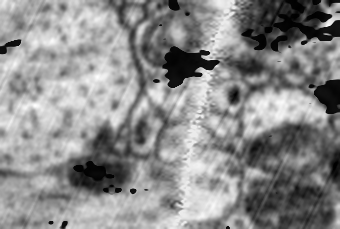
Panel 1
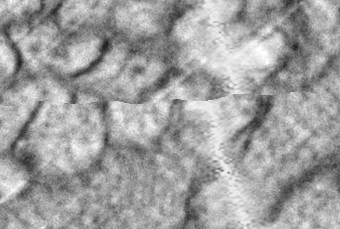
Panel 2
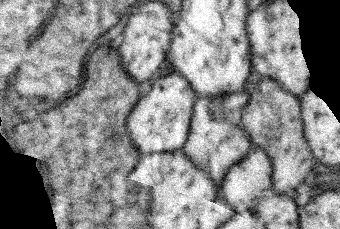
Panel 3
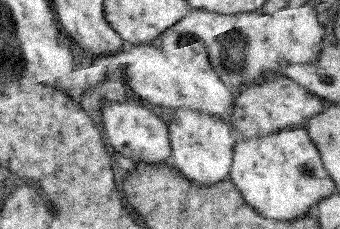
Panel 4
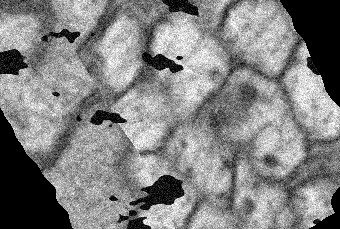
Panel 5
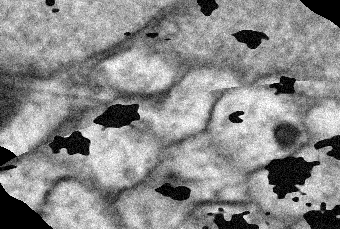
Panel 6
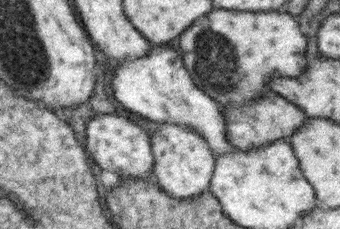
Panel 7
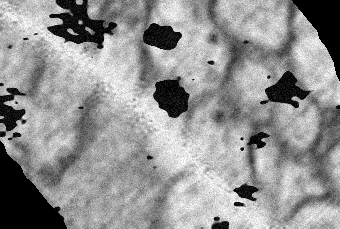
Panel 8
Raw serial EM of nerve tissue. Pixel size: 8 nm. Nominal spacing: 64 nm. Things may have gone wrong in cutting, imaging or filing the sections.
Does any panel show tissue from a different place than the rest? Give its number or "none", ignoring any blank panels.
1

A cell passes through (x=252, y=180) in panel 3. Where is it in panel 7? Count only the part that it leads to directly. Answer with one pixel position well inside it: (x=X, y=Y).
(x=330, y=89)

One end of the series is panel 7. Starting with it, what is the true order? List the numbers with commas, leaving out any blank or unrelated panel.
7, 4, 5, 6, 8, 2, 3

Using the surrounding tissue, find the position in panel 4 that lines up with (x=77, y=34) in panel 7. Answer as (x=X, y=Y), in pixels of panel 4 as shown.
(x=58, y=40)

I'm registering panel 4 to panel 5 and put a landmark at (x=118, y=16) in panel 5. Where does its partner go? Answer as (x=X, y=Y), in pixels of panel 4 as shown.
(x=99, y=108)

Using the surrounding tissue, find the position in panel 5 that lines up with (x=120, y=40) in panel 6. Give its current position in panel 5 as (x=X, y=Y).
(x=95, y=26)

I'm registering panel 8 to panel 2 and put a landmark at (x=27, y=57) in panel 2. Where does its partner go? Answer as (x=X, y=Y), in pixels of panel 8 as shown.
(x=297, y=194)

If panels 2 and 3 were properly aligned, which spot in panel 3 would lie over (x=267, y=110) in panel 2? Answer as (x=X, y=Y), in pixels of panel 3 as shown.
(x=131, y=3)

